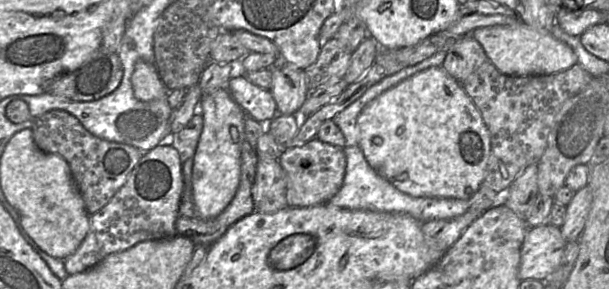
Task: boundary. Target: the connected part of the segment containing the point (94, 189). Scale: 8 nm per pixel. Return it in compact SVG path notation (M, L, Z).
M51 110L39 117L33 127L34 142L46 152L61 156L70 166L77 188L89 215L102 209L125 184L142 157L138 148L98 138L86 130L80 121L64 110Z

